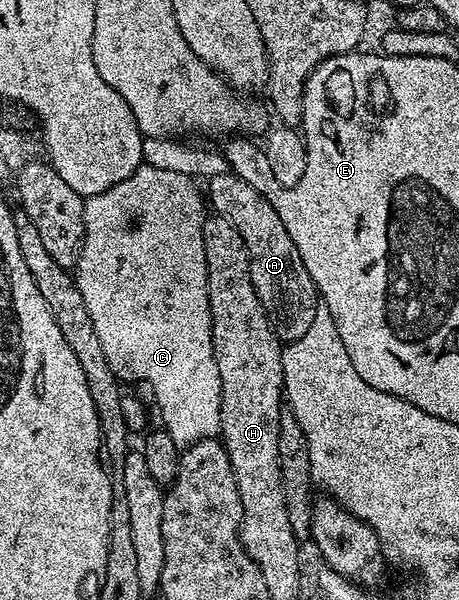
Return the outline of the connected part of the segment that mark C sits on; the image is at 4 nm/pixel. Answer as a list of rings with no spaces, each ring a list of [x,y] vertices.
[[[131,182],[131,184],[115,184],[111,188],[107,188],[107,192],[99,192],[85,199],[85,238],[81,241],[81,252],[77,255],[77,265],[75,267],[75,277],[77,279],[77,287],[79,292],[83,292],[83,304],[87,304],[87,316],[91,316],[91,324],[95,324],[95,333],[99,335],[99,344],[103,344],[103,356],[107,356],[107,364],[111,364],[114,374],[118,379],[134,378],[137,382],[150,382],[153,385],[153,398],[157,401],[157,406],[161,409],[160,425],[171,436],[171,440],[175,440],[178,447],[184,448],[190,446],[193,442],[198,442],[204,438],[217,438],[221,433],[221,381],[219,380],[219,368],[215,364],[215,356],[213,355],[213,321],[211,320],[211,304],[209,303],[209,273],[207,272],[207,256],[205,255],[205,245],[203,244],[203,224],[206,220],[206,213],[181,214],[177,216],[177,210],[143,210],[143,208],[153,208],[149,204],[155,204],[155,200],[149,200],[147,196],[147,182]]]

